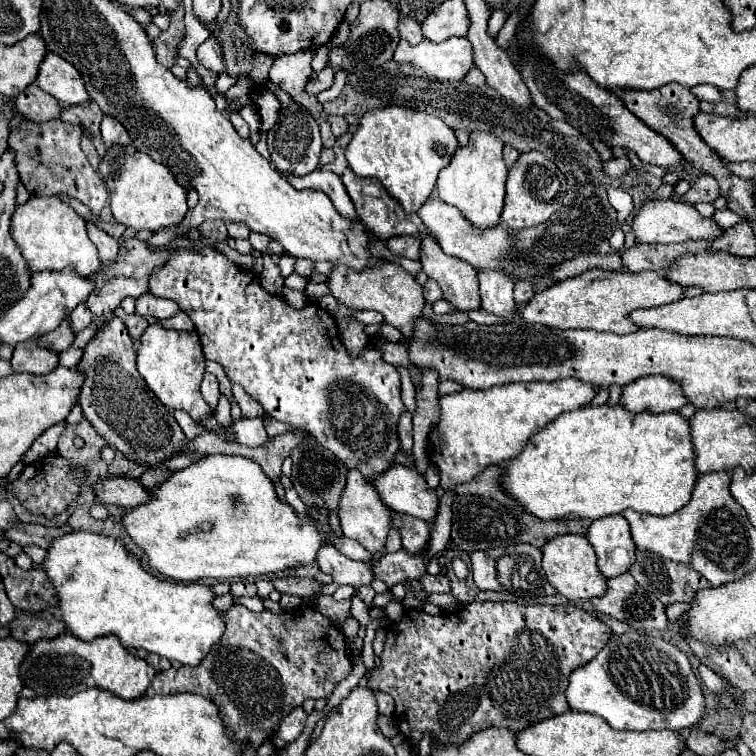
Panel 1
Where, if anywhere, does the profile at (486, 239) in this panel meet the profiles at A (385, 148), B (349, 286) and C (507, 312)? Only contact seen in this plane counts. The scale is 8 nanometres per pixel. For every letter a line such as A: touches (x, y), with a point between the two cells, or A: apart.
A: touches (423, 202)
B: apart
C: touches (485, 269)

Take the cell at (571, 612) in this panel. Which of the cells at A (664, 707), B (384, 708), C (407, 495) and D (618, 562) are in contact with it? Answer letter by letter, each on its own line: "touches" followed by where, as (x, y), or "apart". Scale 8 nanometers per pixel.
A: touches (578, 667)
B: touches (390, 696)
C: apart
D: apart

